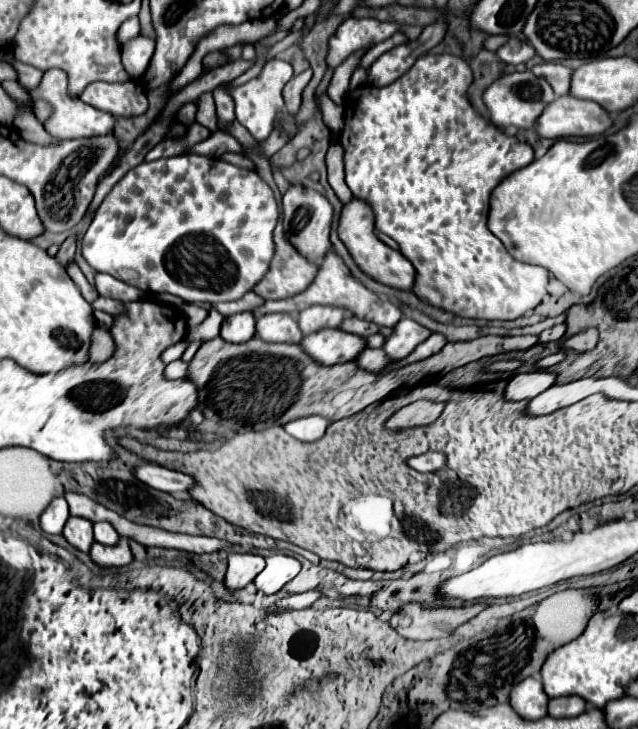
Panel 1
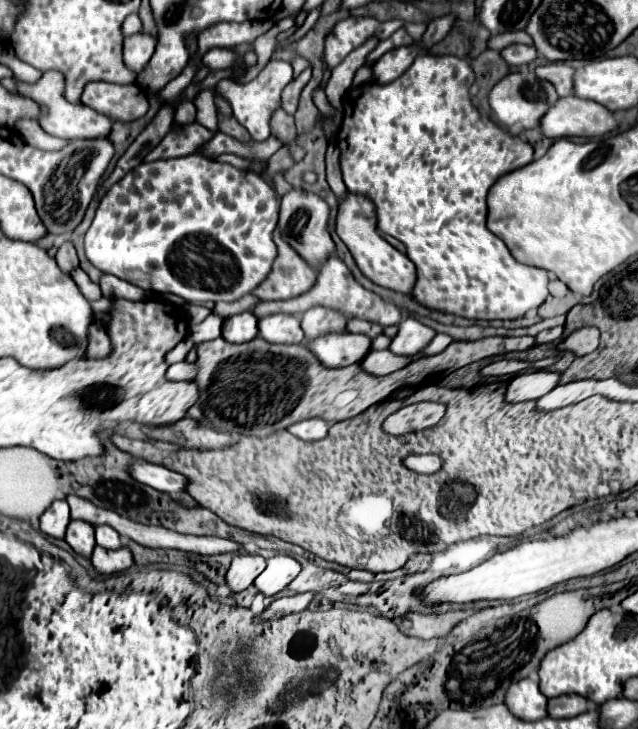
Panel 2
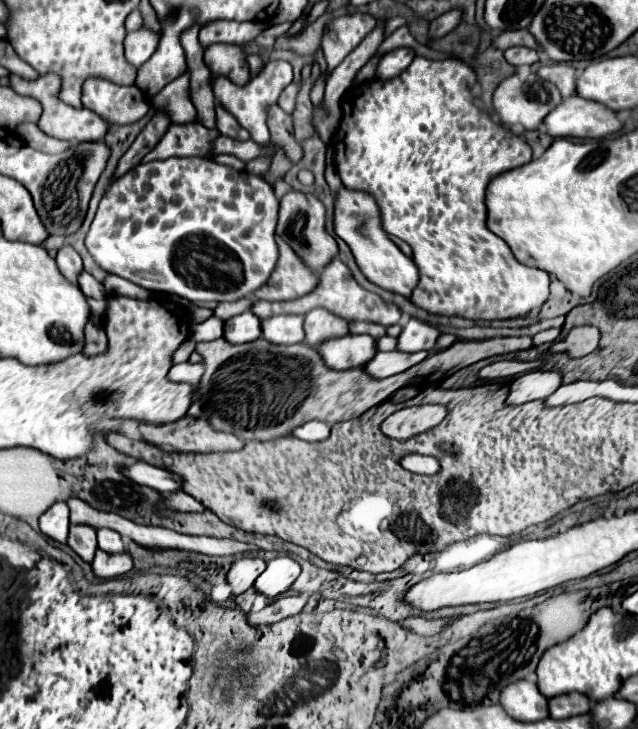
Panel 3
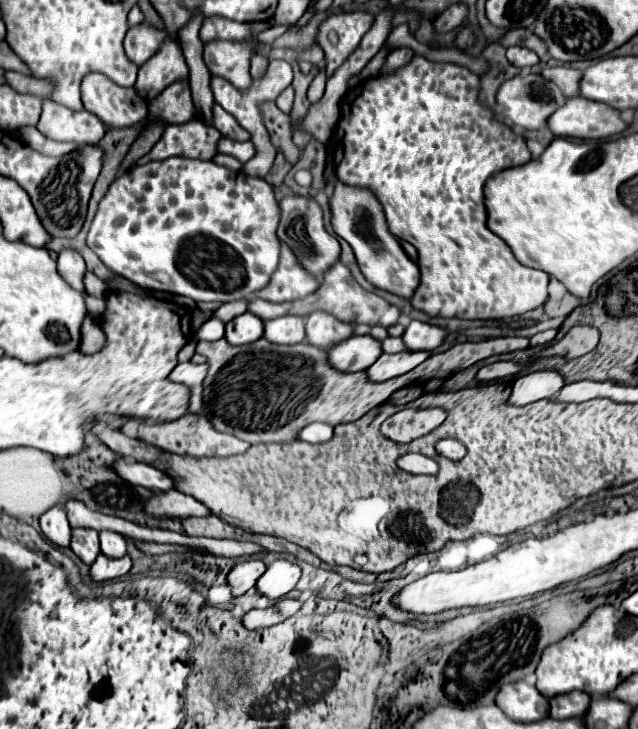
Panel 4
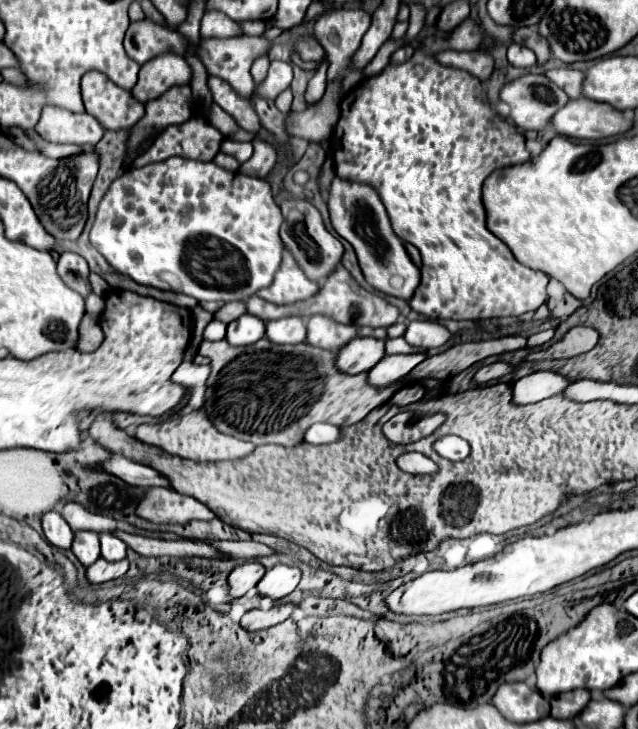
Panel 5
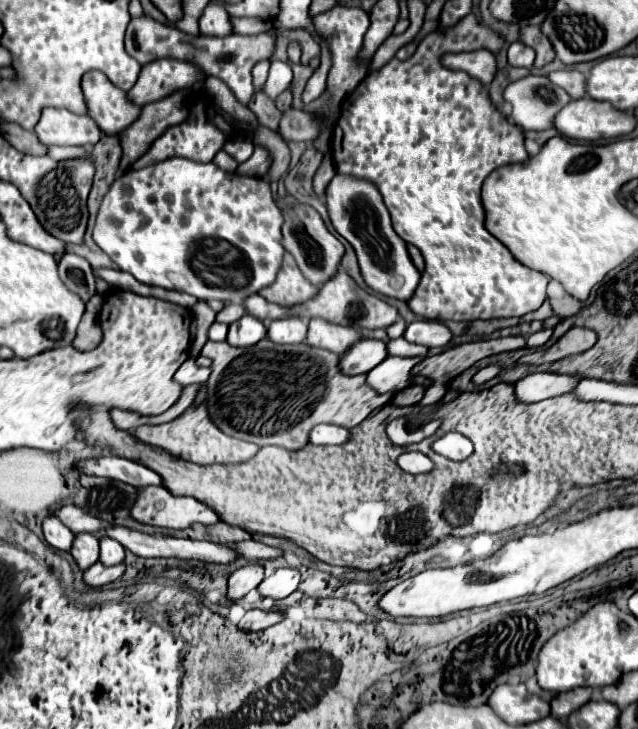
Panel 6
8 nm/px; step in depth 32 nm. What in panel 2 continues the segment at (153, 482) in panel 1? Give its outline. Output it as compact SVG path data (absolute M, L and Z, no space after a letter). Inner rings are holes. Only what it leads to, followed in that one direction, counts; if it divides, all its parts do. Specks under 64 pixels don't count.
M136 460L132 466L130 466L130 476L144 484L144 486L150 486L158 492L166 492L166 494L178 494L186 488L186 478L164 468L164 466L152 466L150 462L144 462L144 460Z

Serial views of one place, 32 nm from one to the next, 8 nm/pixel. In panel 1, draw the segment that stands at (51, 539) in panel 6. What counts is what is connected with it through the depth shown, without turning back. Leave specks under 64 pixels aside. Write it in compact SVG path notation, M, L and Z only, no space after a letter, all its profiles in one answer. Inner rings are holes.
M56 498L52 500L52 504L48 506L48 510L42 512L40 516L40 528L46 534L62 534L64 524L68 520L68 504L64 498Z

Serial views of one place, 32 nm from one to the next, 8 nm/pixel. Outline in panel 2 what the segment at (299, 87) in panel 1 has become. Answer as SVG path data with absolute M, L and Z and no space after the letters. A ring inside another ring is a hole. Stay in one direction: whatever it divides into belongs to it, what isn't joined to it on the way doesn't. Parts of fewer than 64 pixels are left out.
M308 67L296 78L296 80L292 80L292 82L282 90L282 108L284 108L288 114L294 114L294 112L296 112L300 90L302 90L302 86L308 83L311 76L312 68Z

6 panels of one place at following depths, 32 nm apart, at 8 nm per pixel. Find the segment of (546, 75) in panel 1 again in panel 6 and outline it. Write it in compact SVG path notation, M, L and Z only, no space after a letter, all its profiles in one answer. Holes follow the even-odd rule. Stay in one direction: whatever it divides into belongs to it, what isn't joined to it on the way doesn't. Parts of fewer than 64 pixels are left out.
M562 70L562 72L552 72L548 78L564 88L572 98L584 98L586 96L586 74L576 72L576 70Z

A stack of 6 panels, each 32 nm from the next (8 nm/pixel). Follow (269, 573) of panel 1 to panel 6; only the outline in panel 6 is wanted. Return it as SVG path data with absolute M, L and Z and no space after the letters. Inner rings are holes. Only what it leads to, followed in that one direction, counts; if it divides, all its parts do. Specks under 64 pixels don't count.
M278 568L272 576L264 578L258 586L262 596L270 596L274 600L290 596L300 584L300 572L294 568Z

